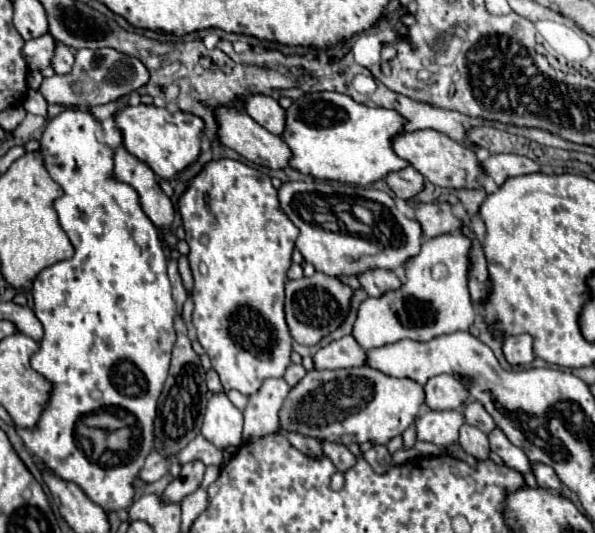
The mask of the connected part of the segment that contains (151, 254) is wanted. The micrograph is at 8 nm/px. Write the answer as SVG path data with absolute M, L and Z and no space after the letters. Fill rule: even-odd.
M71 106L71 108L65 108L59 116L55 116L43 136L41 136L41 156L43 156L43 164L49 172L49 176L63 188L63 196L55 202L55 210L57 210L57 216L59 216L59 222L61 222L61 228L65 230L65 234L69 236L73 248L75 248L75 256L69 258L69 260L63 260L63 262L57 262L45 270L41 270L33 282L33 312L37 316L37 320L43 324L45 328L45 336L41 340L41 348L39 352L31 358L31 366L43 374L51 384L53 384L53 390L51 390L51 400L49 404L45 406L43 414L41 414L41 420L37 424L35 430L25 430L25 428L17 428L17 434L23 438L25 446L29 448L29 452L33 456L37 456L39 460L43 460L59 478L63 480L71 480L75 482L95 504L99 504L103 510L111 512L111 510L125 510L131 500L133 500L133 482L137 478L137 472L141 470L143 462L145 462L145 456L153 450L153 420L157 416L157 398L163 390L165 381L169 376L169 367L171 360L171 350L173 350L173 344L175 344L175 330L173 330L173 320L177 316L177 310L175 310L175 302L171 298L171 282L167 278L167 256L163 252L163 246L161 246L161 240L159 240L159 232L155 228L155 224L147 218L147 214L143 212L141 208L141 202L139 202L139 194L135 188L127 186L125 182L117 182L113 178L113 148L107 146L105 142L97 140L97 130L101 128L101 122L91 114L89 108L81 108L81 106ZM107 406L117 406L117 408L123 408L127 410L131 416L135 416L137 420L137 432L131 432L127 436L127 448L123 450L113 450L109 456L101 456L93 446L81 446L77 440L75 440L75 448L73 448L73 430L77 426L77 420L81 416L87 416L99 408L107 408Z

